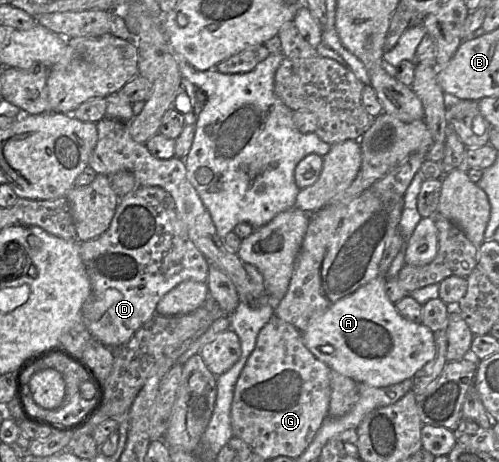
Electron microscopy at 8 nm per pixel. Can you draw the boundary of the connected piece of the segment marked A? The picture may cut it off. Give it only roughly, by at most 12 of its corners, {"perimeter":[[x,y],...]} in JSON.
{"perimeter":[[379,275],[301,332],[317,359],[372,387],[413,378],[436,334],[385,292]]}

